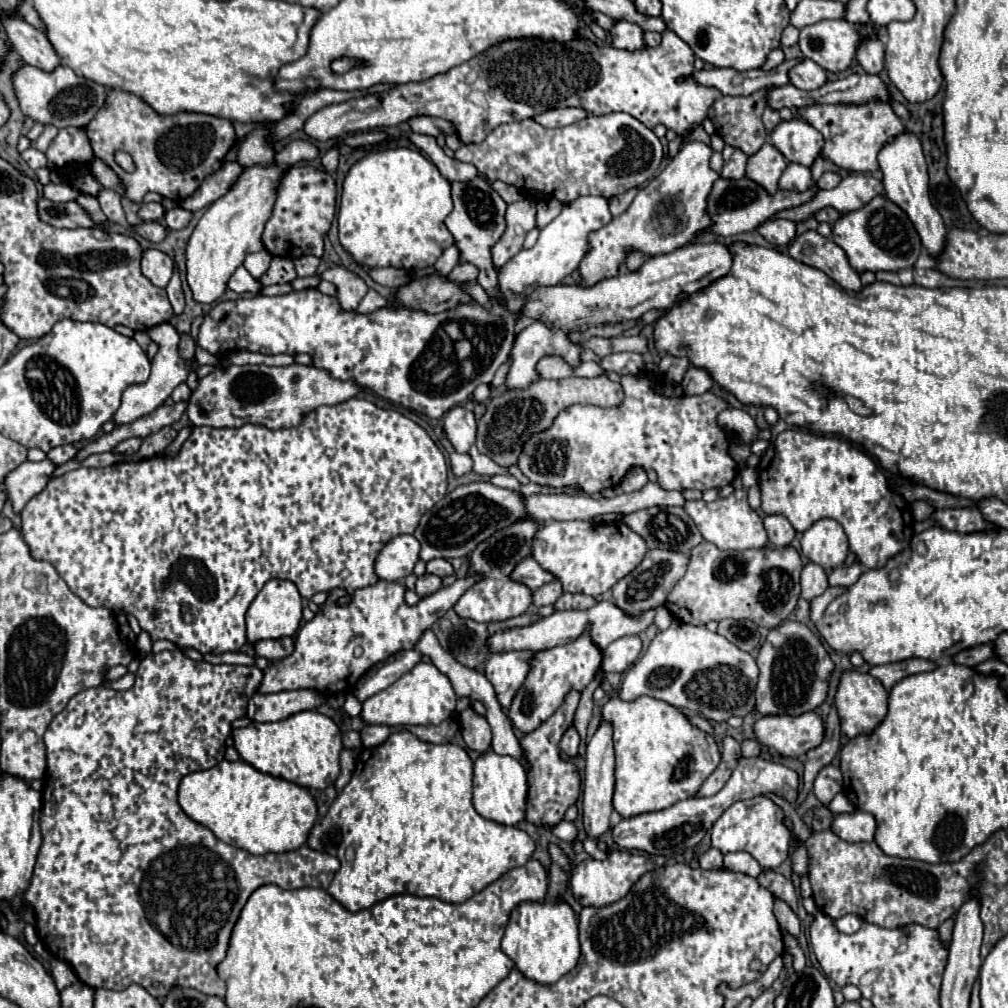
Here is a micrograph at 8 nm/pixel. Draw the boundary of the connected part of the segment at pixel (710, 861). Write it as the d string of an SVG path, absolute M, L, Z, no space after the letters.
M709 849L699 857L701 869L723 869L723 853L719 849Z

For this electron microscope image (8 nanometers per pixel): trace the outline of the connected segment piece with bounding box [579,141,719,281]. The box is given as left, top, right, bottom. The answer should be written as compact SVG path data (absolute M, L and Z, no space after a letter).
M685 141L669 165L653 181L639 189L635 201L623 215L613 217L613 221L603 229L591 233L589 251L579 265L581 281L615 277L627 251L641 251L645 255L671 253L707 229L711 225L711 219L705 211L707 193L711 191L715 177L719 177L719 173L709 167L711 153L713 149L701 141Z

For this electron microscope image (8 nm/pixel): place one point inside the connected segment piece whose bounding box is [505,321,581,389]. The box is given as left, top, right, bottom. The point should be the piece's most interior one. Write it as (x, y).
(536, 341)

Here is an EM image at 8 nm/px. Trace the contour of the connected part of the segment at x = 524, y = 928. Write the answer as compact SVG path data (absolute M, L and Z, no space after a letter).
M547 897L543 903L539 903L539 901L519 903L509 915L509 923L505 927L501 949L509 955L509 959L517 965L517 969L527 979L539 981L543 985L551 985L559 977L563 977L563 973L569 973L577 965L577 959L581 955L579 953L579 939L577 939L577 915L565 899L549 899Z

